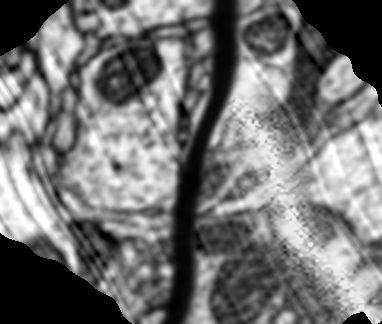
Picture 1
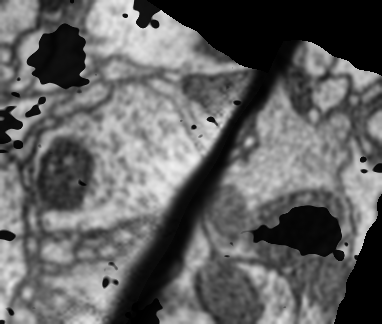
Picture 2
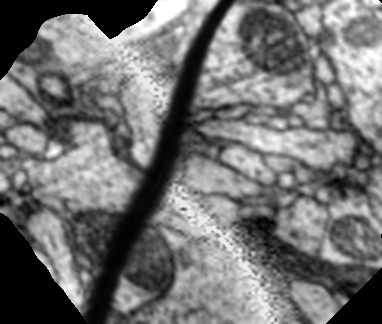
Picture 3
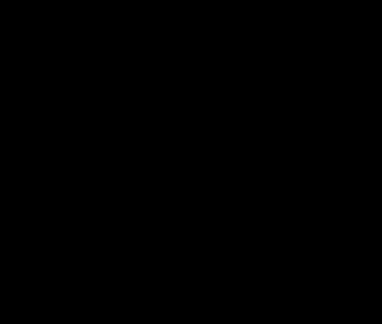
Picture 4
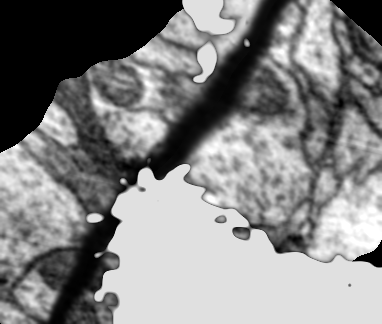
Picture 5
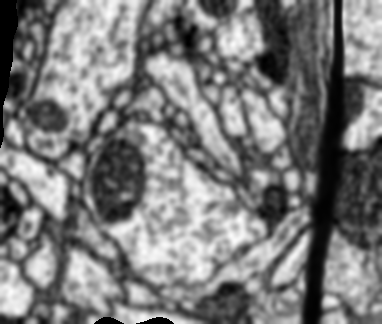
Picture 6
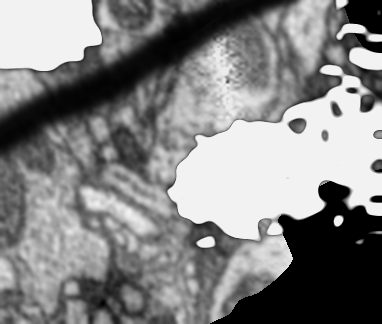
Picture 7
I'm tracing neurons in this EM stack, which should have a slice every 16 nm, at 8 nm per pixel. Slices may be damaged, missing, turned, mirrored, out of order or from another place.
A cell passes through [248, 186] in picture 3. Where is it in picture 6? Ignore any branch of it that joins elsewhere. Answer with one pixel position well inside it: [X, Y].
[268, 130]

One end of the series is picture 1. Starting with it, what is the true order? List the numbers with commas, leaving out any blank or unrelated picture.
1, 2, 5, 7, 6, 3

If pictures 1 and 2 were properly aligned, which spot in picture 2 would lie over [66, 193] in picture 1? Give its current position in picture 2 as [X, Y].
[152, 84]

